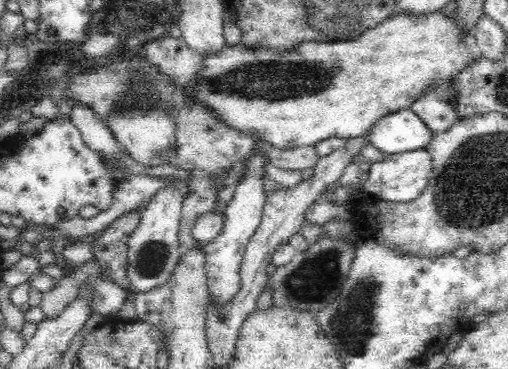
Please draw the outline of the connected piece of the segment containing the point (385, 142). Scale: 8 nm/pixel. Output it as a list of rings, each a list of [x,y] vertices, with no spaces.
[[[411,108],[385,115],[370,129],[371,143],[386,155],[427,150],[434,132]]]

